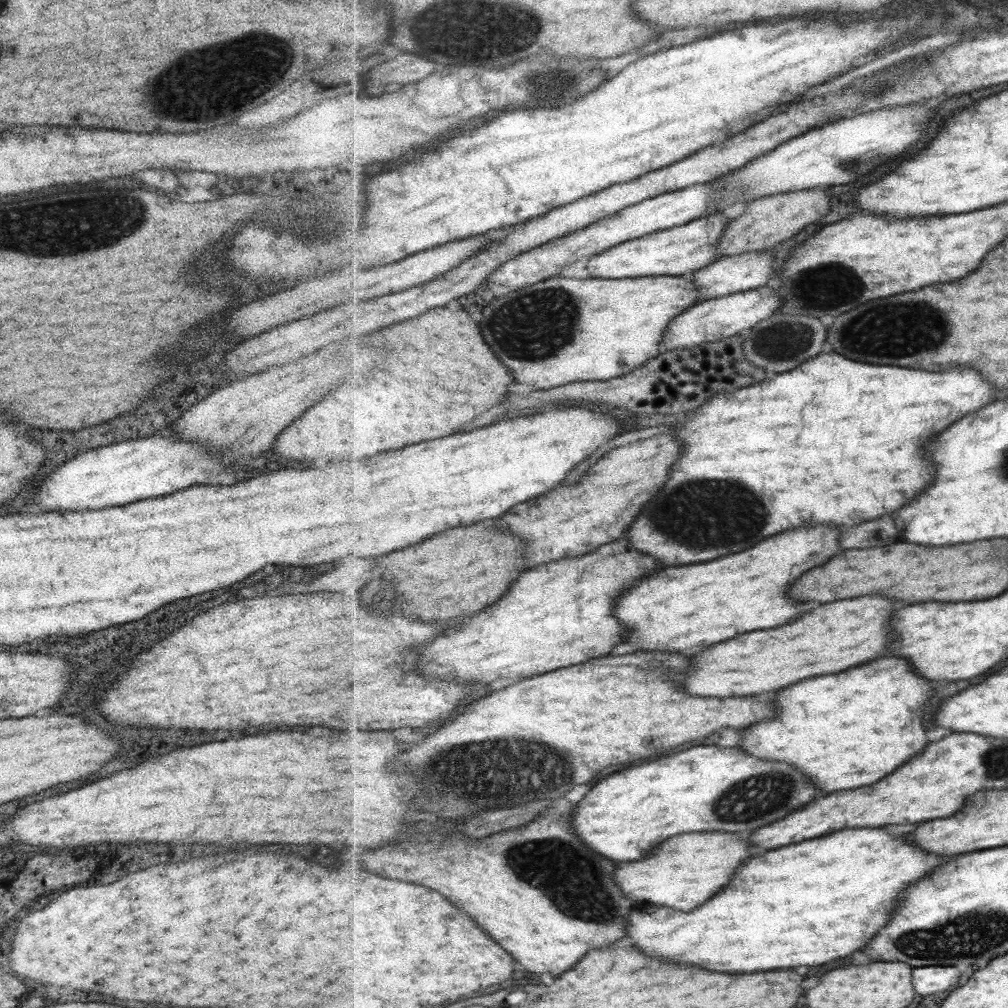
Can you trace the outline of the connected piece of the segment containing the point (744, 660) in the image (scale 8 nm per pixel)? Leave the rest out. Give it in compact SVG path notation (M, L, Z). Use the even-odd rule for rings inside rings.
M873 594L825 604L781 628L737 636L735 640L717 644L695 658L695 666L687 680L687 692L713 698L751 696L789 688L791 684L813 676L837 674L869 660L877 660L881 652L883 656L887 654L887 646L893 640L893 628L889 624L895 610L895 600Z

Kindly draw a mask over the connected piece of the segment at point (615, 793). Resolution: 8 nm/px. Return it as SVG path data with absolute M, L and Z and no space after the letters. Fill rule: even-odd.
M695 746L605 778L577 804L573 826L577 834L603 856L615 862L635 862L643 860L645 852L649 856L661 842L677 834L723 830L741 832L747 838L755 830L813 802L817 794L823 794L823 790L815 788L815 784L791 764L759 760L739 747Z

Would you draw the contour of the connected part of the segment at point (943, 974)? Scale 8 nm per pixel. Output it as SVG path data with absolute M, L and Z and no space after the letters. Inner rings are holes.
M923 966L913 970L913 984L919 994L931 996L955 986L961 972L955 966Z

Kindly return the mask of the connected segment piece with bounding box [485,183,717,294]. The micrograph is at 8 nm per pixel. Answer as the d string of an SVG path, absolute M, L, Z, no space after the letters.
M713 183L696 184L680 191L668 192L644 200L635 206L627 207L623 211L613 214L613 216L598 220L587 228L572 232L563 238L551 240L547 244L541 244L530 252L519 254L517 258L503 264L493 274L489 274L485 284L494 283L495 286L499 286L498 292L500 294L505 290L517 290L533 286L533 284L543 282L547 278L553 278L553 276L559 276L559 274L568 274L569 268L585 256L593 257L606 252L609 248L640 239L642 236L653 232L689 224L692 220L709 215L711 210L715 210L715 206L717 206L717 203L715 203Z

